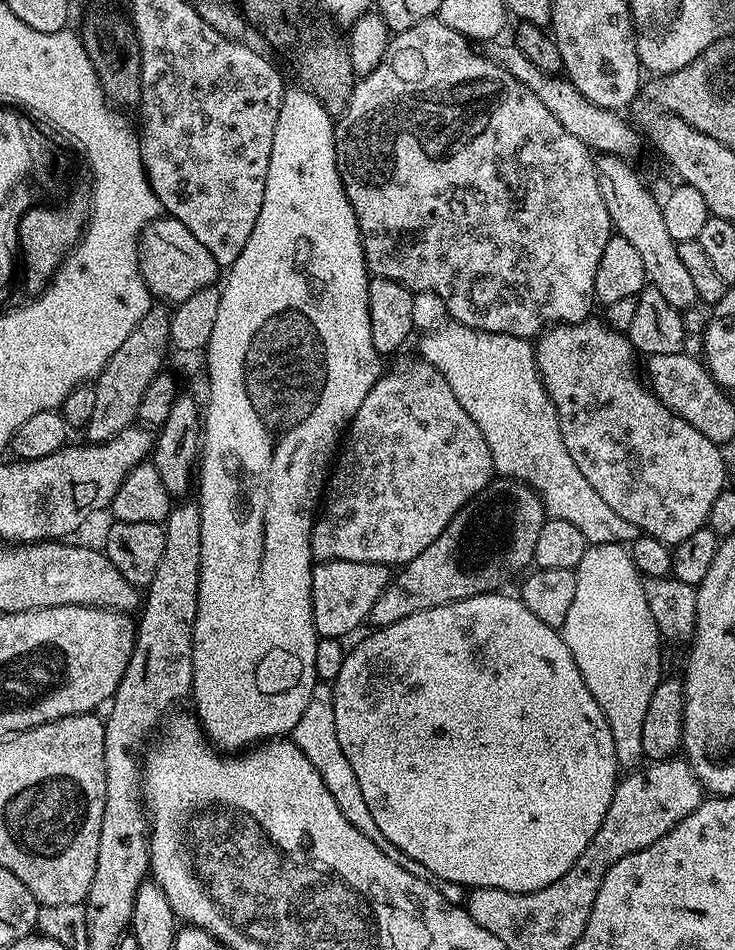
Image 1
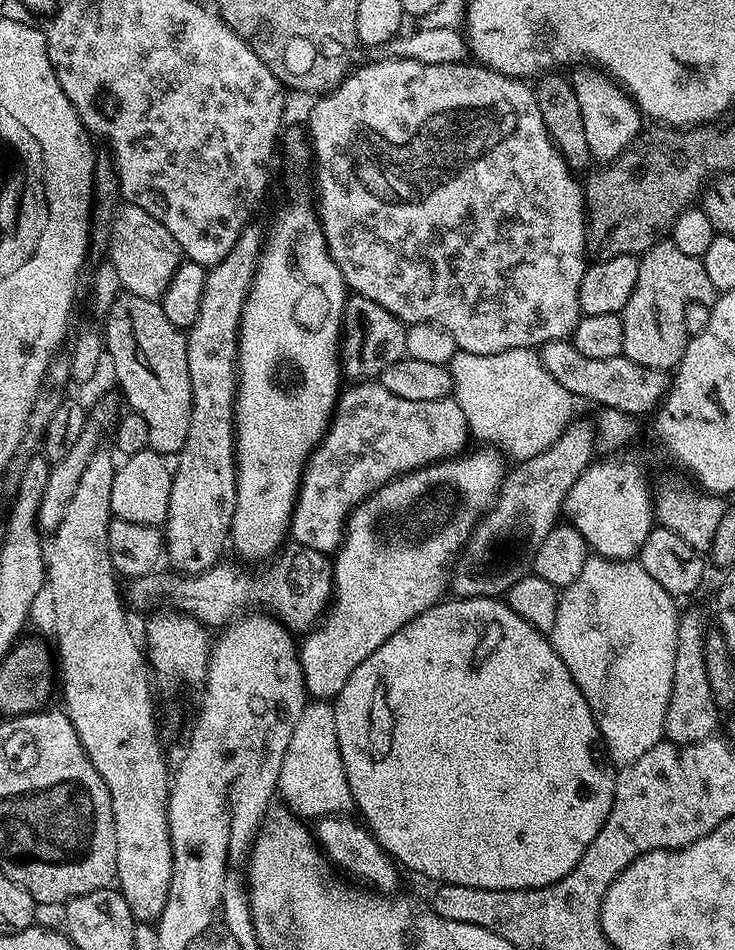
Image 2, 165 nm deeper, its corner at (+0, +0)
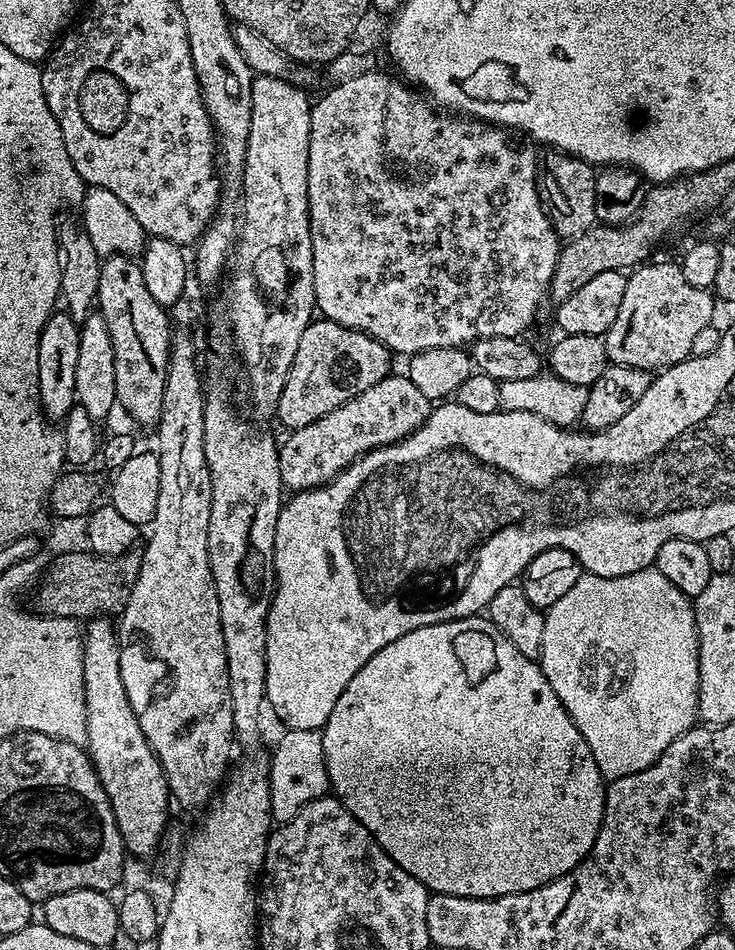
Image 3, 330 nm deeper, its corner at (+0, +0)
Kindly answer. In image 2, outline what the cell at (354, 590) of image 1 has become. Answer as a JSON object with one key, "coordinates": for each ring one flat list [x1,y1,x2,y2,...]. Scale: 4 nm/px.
{"coordinates":[[292,542,281,547,279,553,271,557,270,563,264,567,268,566,269,568,264,568,253,576,248,572,239,572,234,565,227,562,189,576,172,570,157,570,148,576,138,576,127,581,126,604,129,609,137,608,143,614,153,610,182,612,195,617,212,630,227,628,241,613,248,610,243,608,257,604,260,607,257,609,275,616,289,632,311,632,321,617,329,611,334,599,333,561,325,553]]}

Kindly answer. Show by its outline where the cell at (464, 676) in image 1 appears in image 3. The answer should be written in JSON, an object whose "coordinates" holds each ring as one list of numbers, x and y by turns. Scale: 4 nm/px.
{"coordinates":[[477,614,461,620,447,620,430,626,418,626,418,630,410,630,410,634,402,634,402,638,394,638,394,642,390,642,390,646,382,646,382,650,378,650,378,654,374,654,374,658,370,658,370,662,366,662,366,666,362,666,362,670,358,670,358,674,354,674,354,678,350,678,346,690,342,690,338,702,334,702,334,710,330,710,330,718,322,729,322,746,326,754,328,783,336,799,343,802,346,810,350,810,350,814,354,814,354,818,358,818,358,822,362,822,362,826,366,826,366,830,370,830,370,834,383,846,386,854,390,854,390,858,394,858,394,862,398,862,398,866,402,866,402,870,406,870,406,874,418,878,418,882,425,884,429,893,432,894,489,900,495,896,534,890,538,886,548,884,551,880,558,879,562,874,574,870,574,866,578,866,578,862,582,862,582,858,586,858,586,854,598,838,598,830,604,817,604,793,606,791,606,781,598,770,598,762,594,762,594,754,590,754,590,746,586,746,586,738,582,738,578,726,574,726,566,706,558,698,558,694,554,694,554,686,550,686,550,682,546,682,546,674,542,674,539,663,526,658,526,654,522,654,522,650,518,650,518,646,514,646,514,642,510,642,510,638,506,638,506,634,502,634,502,630,498,630,498,626,494,626,494,622,488,619,487,615]]}

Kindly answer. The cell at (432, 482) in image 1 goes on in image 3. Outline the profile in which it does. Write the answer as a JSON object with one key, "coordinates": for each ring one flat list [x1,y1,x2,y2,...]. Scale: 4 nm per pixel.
{"coordinates":[[389,374,386,378,382,378,382,382,374,382,370,390,362,390,362,394,330,410,330,414,310,422,310,426,302,426,287,433,288,441,285,444,283,441,279,445,280,482,287,491,289,488,289,493,306,492,309,488,318,488,321,484,328,483,342,469,350,467,354,461,365,456,367,452,372,452,375,448,381,448,387,444,397,444,399,440,405,440,411,432,418,431,425,424,428,415,433,410,433,401,428,400,426,394,422,394,422,390,418,390,418,386,414,386,414,382,410,382,406,374,396,375]]}

